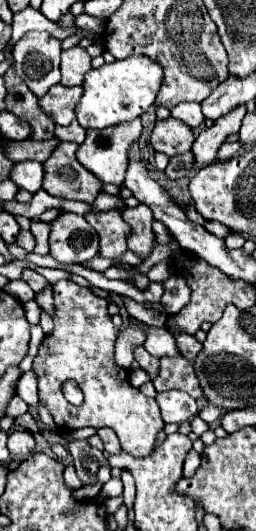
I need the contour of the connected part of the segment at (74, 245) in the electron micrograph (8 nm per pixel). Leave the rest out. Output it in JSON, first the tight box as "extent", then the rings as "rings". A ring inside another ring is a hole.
{"extent":[51,213,99,263],"rings":[[[61,213],[51,223],[51,255],[61,263],[87,263],[99,251],[97,231],[77,213]]]}

